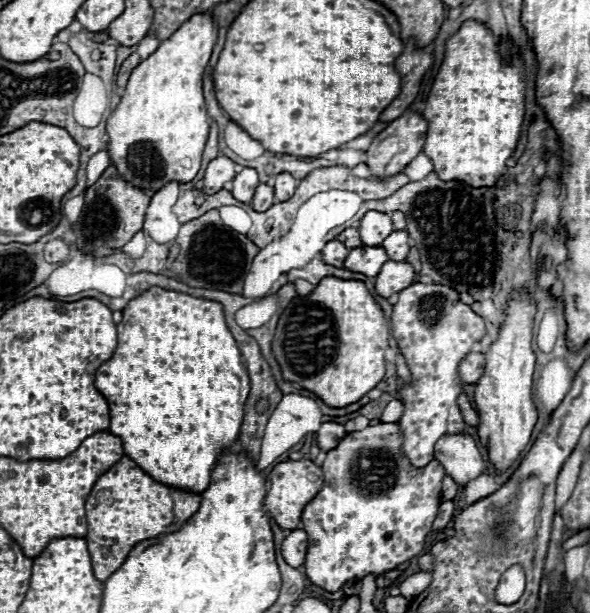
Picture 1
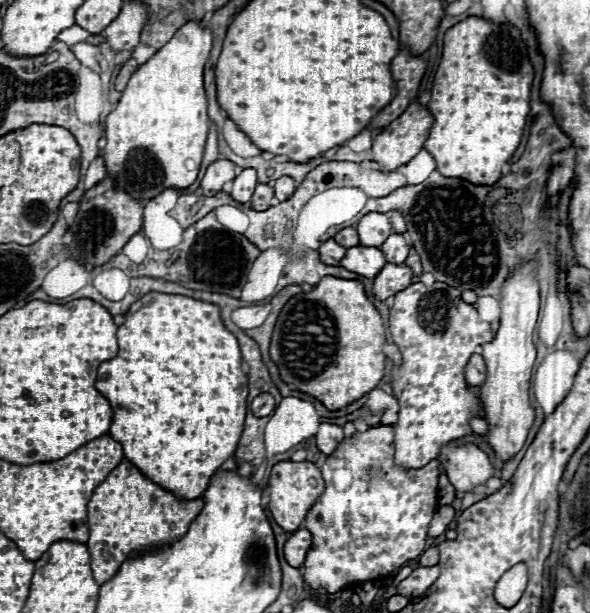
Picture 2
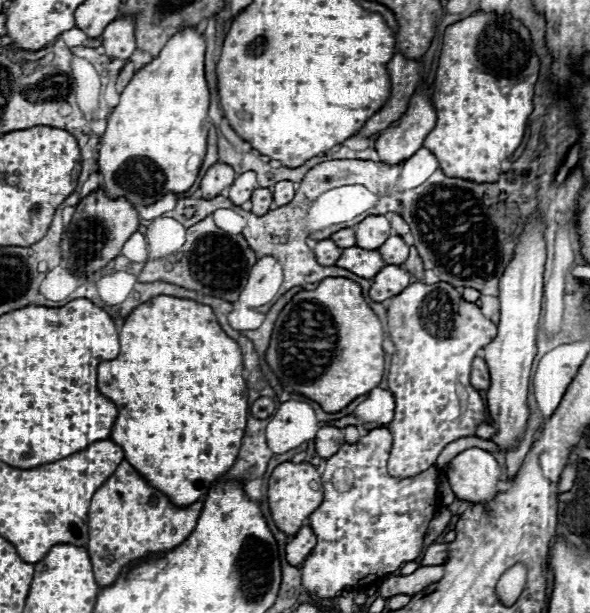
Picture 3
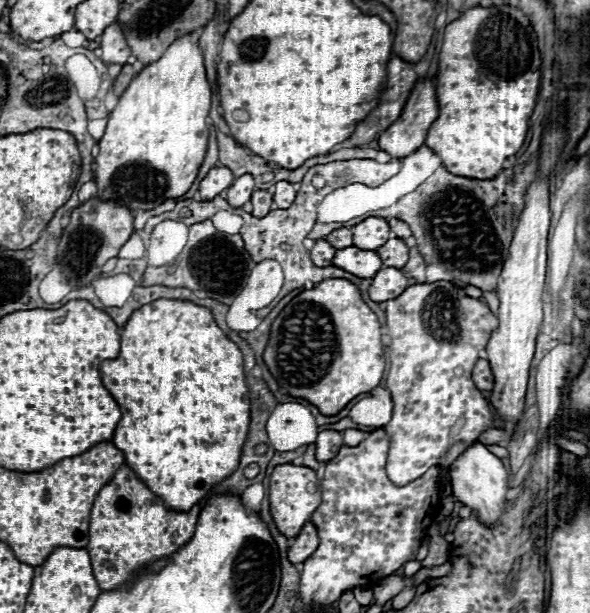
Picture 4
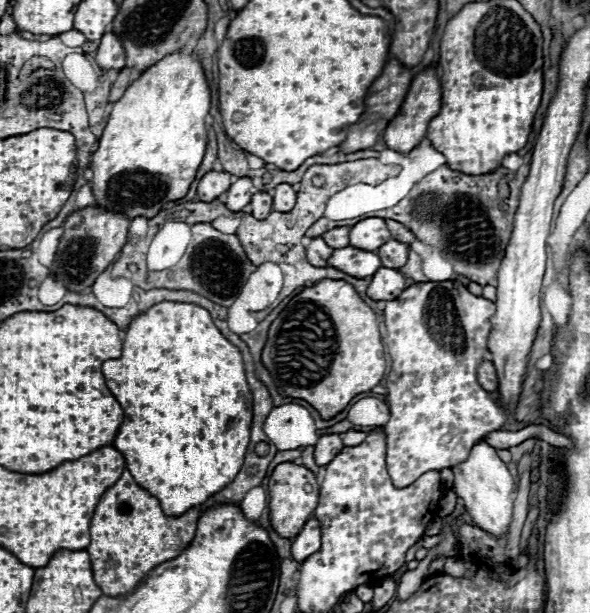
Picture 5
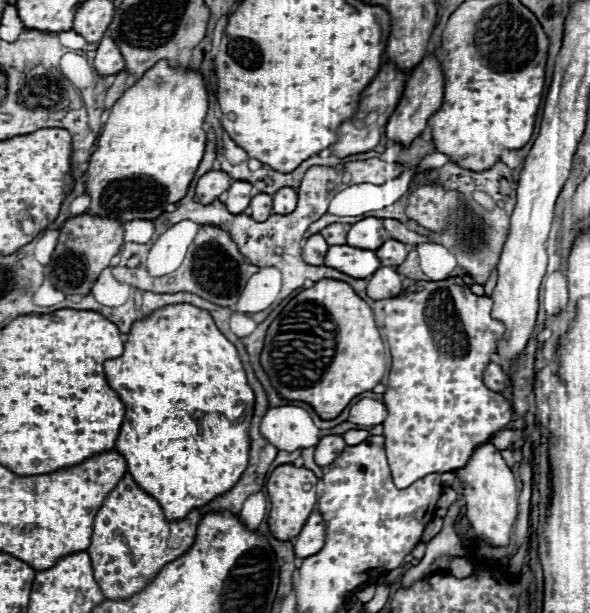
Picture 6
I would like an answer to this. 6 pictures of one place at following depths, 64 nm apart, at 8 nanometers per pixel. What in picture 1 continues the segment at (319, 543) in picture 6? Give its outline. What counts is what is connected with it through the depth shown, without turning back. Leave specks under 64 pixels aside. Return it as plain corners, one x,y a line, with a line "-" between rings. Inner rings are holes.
294,530
286,540
282,542
282,556
292,568
300,568
304,564
308,550
308,534
304,530

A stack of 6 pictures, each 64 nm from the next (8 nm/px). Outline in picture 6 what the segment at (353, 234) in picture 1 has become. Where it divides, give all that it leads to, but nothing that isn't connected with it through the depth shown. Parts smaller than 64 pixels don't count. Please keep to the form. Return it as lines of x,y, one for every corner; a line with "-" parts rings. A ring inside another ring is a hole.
330,224
326,226
320,234
326,238
326,242
332,244
346,244
346,232
348,232
348,224

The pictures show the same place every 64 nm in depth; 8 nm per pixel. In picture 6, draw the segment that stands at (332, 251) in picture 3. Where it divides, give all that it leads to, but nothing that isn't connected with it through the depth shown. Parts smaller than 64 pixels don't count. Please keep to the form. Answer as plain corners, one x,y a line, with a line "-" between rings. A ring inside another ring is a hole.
314,234
306,240
302,248
302,258
306,264
312,266
322,266
324,264
324,252
328,252
328,244
320,234

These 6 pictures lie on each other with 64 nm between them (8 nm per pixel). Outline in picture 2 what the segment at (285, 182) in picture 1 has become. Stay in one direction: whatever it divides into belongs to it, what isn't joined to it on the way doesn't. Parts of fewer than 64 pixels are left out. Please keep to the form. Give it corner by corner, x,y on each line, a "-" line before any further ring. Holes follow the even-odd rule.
288,176
278,178
278,180
276,180
276,184
274,184
274,192
276,192
276,200
278,200
278,202
290,200
294,190
296,190
296,182
294,182
292,178
288,178

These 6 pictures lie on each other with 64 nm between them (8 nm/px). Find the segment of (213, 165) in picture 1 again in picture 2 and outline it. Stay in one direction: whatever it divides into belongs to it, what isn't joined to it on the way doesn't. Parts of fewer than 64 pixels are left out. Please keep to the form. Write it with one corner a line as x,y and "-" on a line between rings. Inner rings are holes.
216,160
208,166
208,170
200,182
202,194
216,196
222,190
222,186
234,178
236,178
236,166
230,160

